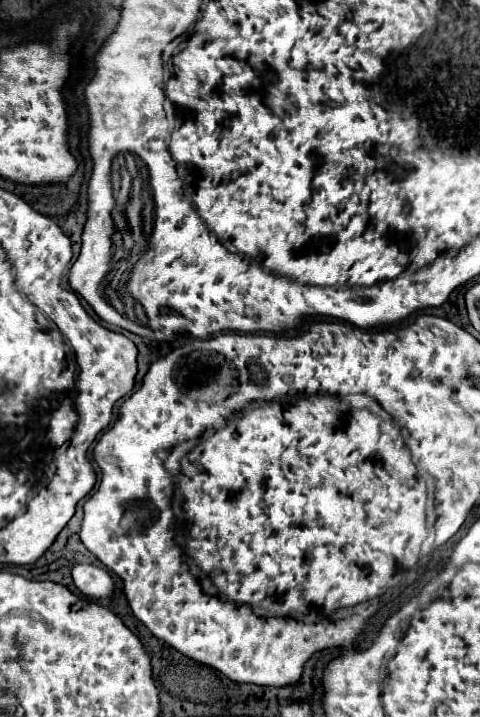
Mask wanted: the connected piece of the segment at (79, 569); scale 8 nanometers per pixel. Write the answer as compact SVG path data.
M75 565L73 569L73 583L77 589L87 597L107 597L113 593L113 579L111 575L95 565Z

